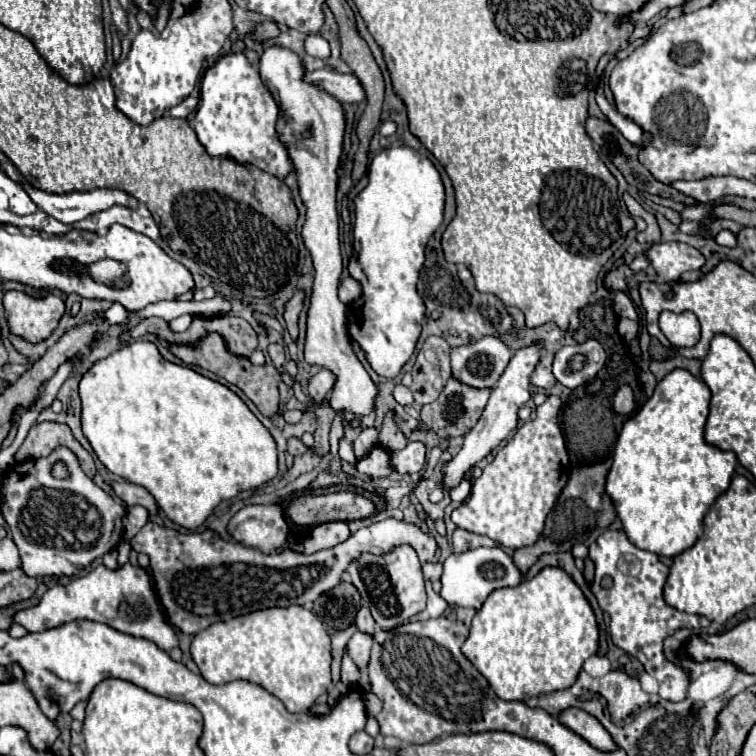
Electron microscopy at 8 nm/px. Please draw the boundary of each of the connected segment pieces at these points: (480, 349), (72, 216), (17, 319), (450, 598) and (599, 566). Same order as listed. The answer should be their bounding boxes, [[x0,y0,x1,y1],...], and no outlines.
[[450,337,512,389],[24,185,140,225],[4,291,64,343],[440,547,522,609],[590,530,710,701]]

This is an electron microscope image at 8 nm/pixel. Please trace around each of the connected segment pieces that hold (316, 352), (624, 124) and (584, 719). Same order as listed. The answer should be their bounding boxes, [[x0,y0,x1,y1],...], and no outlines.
[[260,47,378,415],[595,73,643,146],[560,709,618,751]]

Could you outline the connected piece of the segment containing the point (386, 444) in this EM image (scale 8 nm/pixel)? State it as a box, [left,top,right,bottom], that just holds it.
[380,413,406,451]

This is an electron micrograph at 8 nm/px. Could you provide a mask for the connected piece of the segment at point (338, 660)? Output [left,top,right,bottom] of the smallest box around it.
[332,625,356,683]

